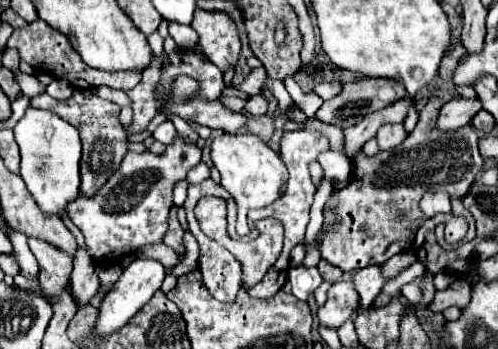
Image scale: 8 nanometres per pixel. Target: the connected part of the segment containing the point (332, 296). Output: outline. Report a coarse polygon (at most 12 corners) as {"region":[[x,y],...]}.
{"region":[[351,280],[335,282],[319,322],[339,328],[353,318],[359,296]]}

